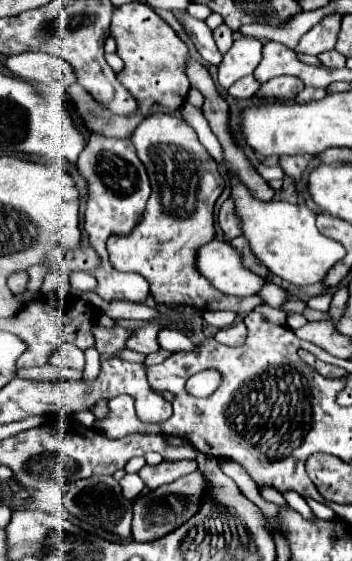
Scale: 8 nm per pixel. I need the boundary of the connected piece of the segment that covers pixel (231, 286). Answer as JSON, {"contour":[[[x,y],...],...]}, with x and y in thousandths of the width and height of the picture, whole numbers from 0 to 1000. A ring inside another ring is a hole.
{"contour":[[[605,428],[565,446],[560,460],[565,485],[639,524],[730,524],[759,503],[747,492],[690,474],[685,453],[651,431]]]}

